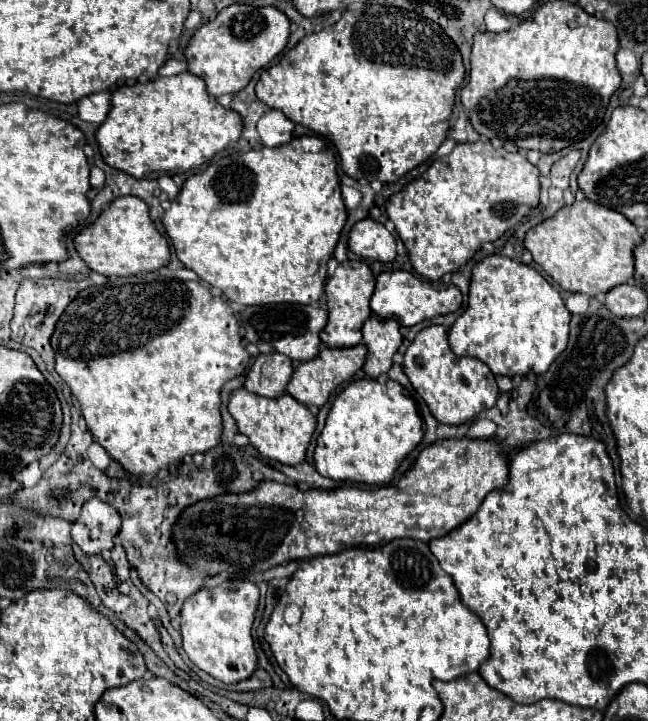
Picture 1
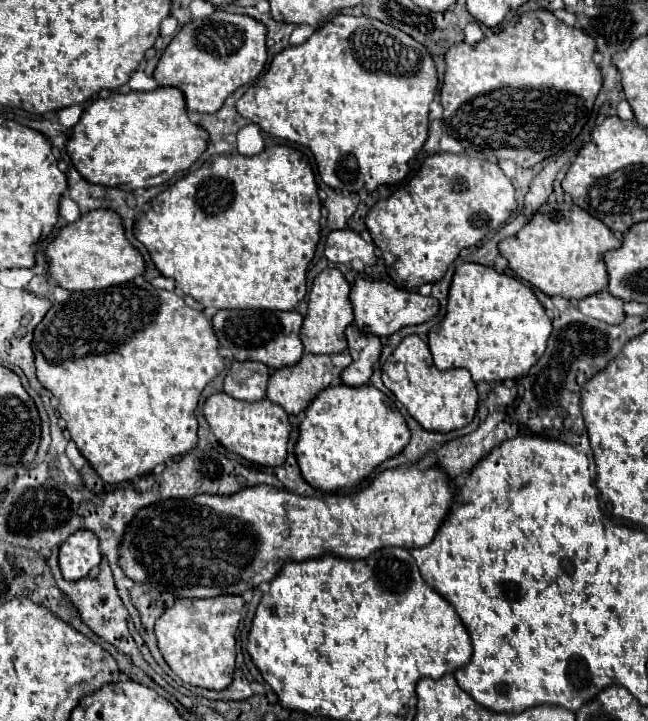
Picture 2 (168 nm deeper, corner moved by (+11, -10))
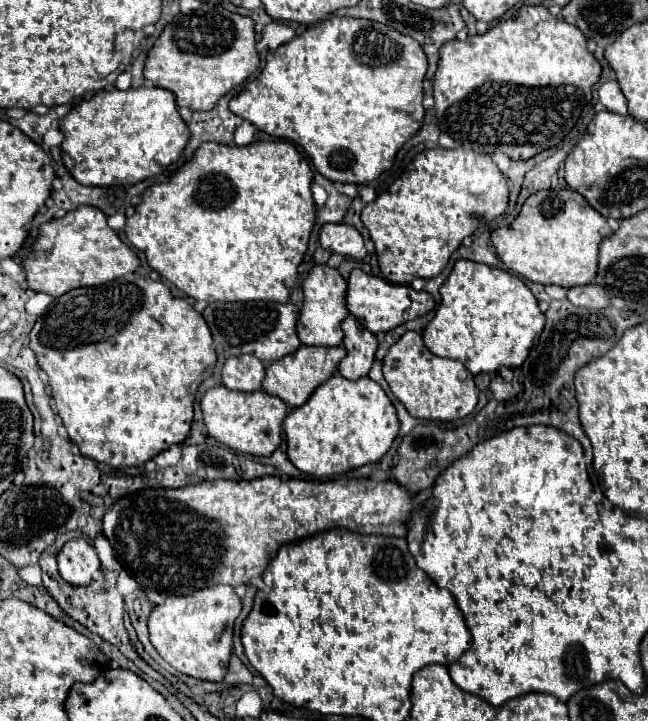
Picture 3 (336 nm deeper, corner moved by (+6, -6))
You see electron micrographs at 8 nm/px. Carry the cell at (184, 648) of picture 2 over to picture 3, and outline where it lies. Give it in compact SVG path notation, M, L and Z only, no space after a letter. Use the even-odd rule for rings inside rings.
M205 586L205 590L197 590L189 596L167 596L161 606L155 606L149 614L149 640L159 652L159 656L171 664L175 670L199 678L199 680L211 680L211 682L221 682L225 678L227 666L229 666L229 656L233 652L233 624L235 618L241 612L241 600L235 594L231 586Z

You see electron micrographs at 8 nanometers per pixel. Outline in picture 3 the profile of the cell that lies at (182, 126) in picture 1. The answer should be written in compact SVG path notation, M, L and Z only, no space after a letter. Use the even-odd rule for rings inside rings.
M157 86L97 92L93 98L73 106L71 112L59 120L59 130L63 132L63 142L59 146L61 160L69 174L83 186L127 186L157 176L169 164L179 160L181 150L189 140L189 130L177 112L173 94L169 94L169 90L157 90Z

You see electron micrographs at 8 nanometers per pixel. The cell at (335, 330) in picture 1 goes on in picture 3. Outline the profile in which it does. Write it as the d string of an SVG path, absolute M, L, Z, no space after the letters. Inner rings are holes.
M315 264L307 278L301 284L303 288L303 308L297 320L297 334L301 344L313 344L313 346L339 346L343 342L343 332L341 332L341 322L349 316L349 310L345 306L345 290L347 282L343 276L335 270L329 268L327 264Z

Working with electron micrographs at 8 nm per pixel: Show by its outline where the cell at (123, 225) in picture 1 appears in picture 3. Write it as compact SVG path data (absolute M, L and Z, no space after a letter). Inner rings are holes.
M81 206L67 212L63 218L53 218L41 224L39 236L31 246L31 254L23 260L23 272L27 288L33 292L45 292L53 298L81 286L97 286L135 272L139 258L135 252L119 240L115 230L107 226L107 216L91 206Z

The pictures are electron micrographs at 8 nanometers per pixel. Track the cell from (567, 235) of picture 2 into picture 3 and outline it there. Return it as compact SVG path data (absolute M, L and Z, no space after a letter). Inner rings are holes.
M551 188L531 194L509 226L491 232L491 242L501 262L519 276L539 284L569 288L593 282L593 274L597 274L599 244L611 232L607 220L597 214L581 194L569 188L553 194Z

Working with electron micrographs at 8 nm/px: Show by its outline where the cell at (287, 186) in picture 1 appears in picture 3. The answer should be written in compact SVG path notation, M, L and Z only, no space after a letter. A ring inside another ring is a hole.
M271 140L249 146L223 146L205 142L193 158L179 166L169 180L149 186L135 214L125 222L125 236L147 256L147 264L187 296L205 302L287 302L297 282L297 266L303 260L315 224L311 196L313 174L307 160L291 142Z

